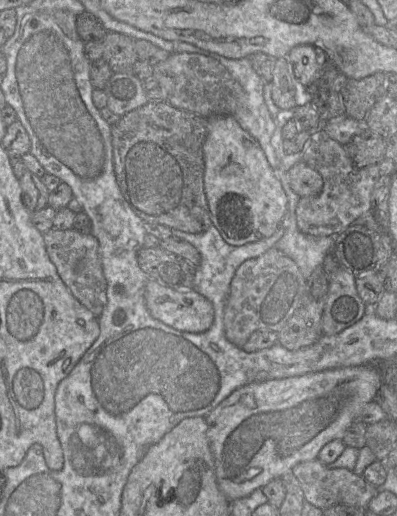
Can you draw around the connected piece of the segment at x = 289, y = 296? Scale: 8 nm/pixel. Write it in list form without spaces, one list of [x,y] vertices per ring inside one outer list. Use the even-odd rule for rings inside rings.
[[[275,247],[245,260],[236,270],[224,312],[226,338],[241,346],[255,331],[280,331],[298,308],[306,287],[306,278],[293,259]]]

